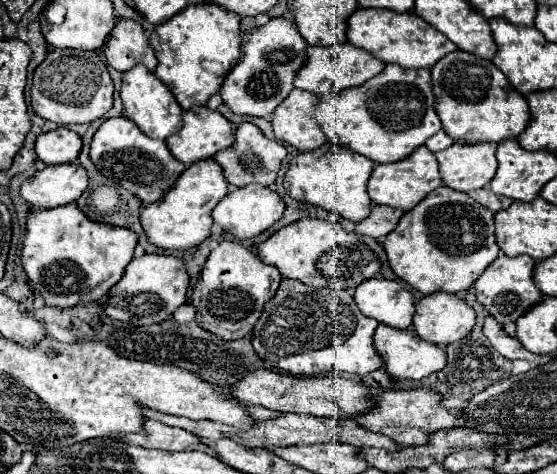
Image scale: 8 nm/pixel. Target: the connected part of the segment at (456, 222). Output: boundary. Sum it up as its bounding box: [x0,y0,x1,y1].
[384,186,500,294]

